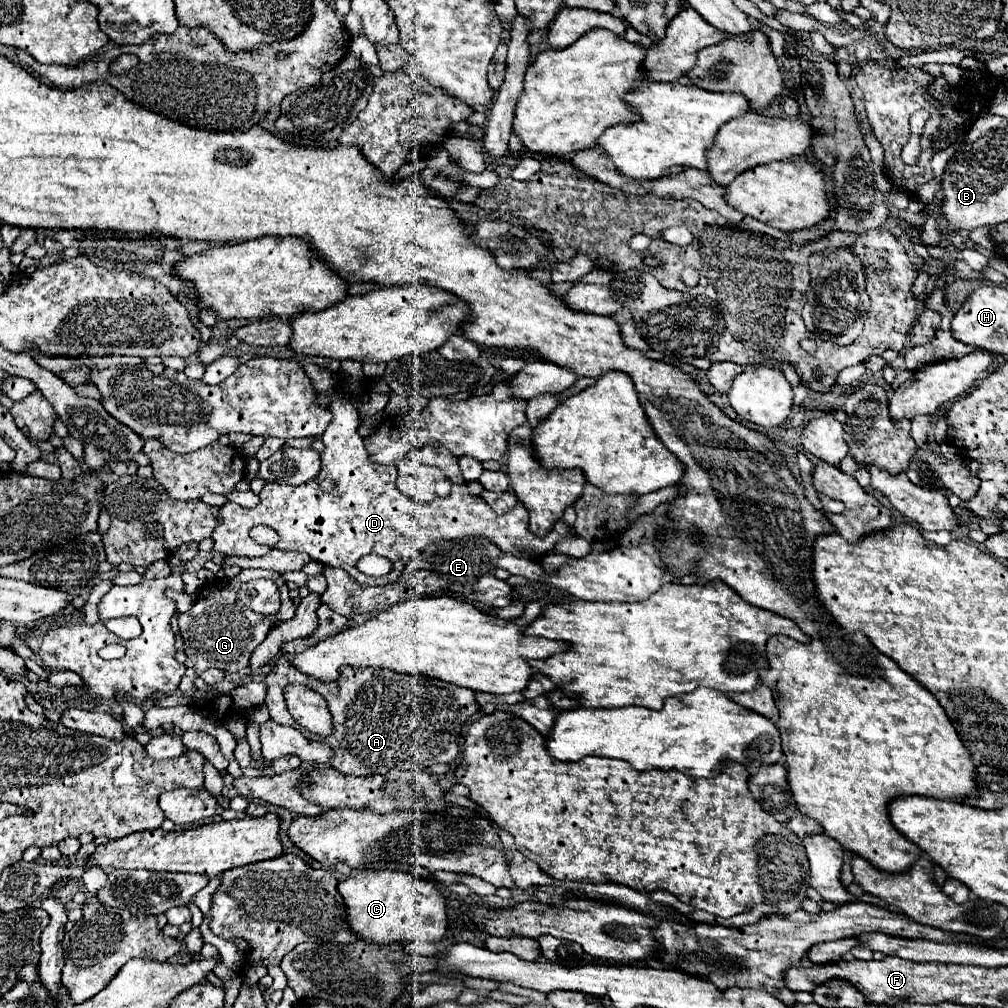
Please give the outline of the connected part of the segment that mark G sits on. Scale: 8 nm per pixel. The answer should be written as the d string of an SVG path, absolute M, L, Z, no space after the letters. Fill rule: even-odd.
M256 569L241 570L237 577L233 579L215 579L203 585L197 601L193 603L193 607L179 615L179 631L185 643L185 667L187 673L183 675L181 683L179 683L179 691L185 695L193 695L193 679L199 677L205 669L221 669L225 673L235 673L235 671L243 671L249 667L249 657L253 653L253 649L267 637L269 629L281 621L289 621L295 615L295 603L289 597L289 589L283 577L273 575L275 571L266 569L257 569L258 578L277 579L279 591L281 591L281 609L279 613L275 613L275 617L259 617L257 613L246 609L243 613L235 613L235 601L237 593L241 586L249 581L256 579ZM268 573L268 577L265 577Z

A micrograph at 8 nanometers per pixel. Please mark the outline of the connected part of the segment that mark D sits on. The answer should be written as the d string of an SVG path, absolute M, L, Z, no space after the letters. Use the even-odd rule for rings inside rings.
M341 397L329 407L333 411L333 421L321 437L325 449L321 451L319 475L299 487L265 483L265 487L259 493L259 503L253 509L245 509L237 503L225 503L219 509L219 525L211 535L211 539L215 541L215 551L237 557L267 555L271 547L259 545L249 537L251 527L265 525L275 529L279 535L279 541L273 549L303 551L317 563L345 569L357 583L363 585L387 585L393 583L401 575L405 563L411 557L419 555L427 545L431 545L431 541L485 537L493 541L503 553L513 553L517 557L541 561L547 553L553 551L559 539L569 535L569 529L559 521L555 523L553 531L547 533L547 537L535 537L529 531L527 509L521 503L515 509L511 509L511 513L493 513L481 497L469 493L467 483L461 479L457 459L451 457L447 449L423 447L413 451L413 459L419 459L425 465L435 465L443 469L445 475L449 475L449 479L453 481L449 497L435 499L431 503L413 501L411 497L399 493L399 489L395 487L395 465L379 465L369 459L365 443L357 433L359 413L355 409L355 403L347 397ZM323 479L333 479L337 483L337 489L331 493L321 491L319 483ZM371 553L387 557L393 563L393 571L379 579L367 577L361 571L357 571L355 563L363 555Z

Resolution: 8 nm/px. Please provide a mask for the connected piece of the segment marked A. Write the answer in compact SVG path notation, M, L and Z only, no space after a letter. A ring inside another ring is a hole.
M325 603L319 605L317 615L319 627L305 639L285 643L273 673L265 679L269 687L265 705L271 713L271 719L279 725L299 727L287 711L283 691L291 683L301 683L305 687L317 689L317 693L321 693L329 703L329 711L333 715L333 731L329 737L319 737L319 741L327 741L327 745L335 751L331 767L335 767L343 775L387 773L389 769L421 771L433 763L455 761L459 755L463 725L469 717L479 713L475 693L471 689L449 685L439 679L429 679L423 675L397 675L391 671L385 673L383 669L379 671L345 667L341 669L341 677L337 683L315 681L313 677L293 669L289 665L289 659L309 645L315 645L315 641L339 633L349 623L347 617L337 615Z

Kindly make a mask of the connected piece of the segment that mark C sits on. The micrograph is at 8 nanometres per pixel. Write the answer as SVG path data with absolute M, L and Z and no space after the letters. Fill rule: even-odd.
M357 871L337 885L345 907L347 925L363 941L375 945L415 941L435 943L445 937L447 931L447 905L445 897L435 889L435 883L419 881L409 871Z

